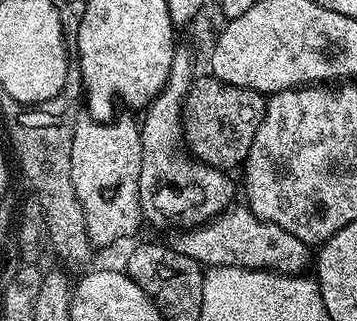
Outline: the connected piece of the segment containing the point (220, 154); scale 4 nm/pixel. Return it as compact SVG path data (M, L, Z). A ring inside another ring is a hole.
M205 73L201 79L200 76L193 78L180 114L183 146L192 158L211 167L239 168L250 153L250 145L254 145L254 133L264 115L265 102L260 92L230 85L211 73Z

